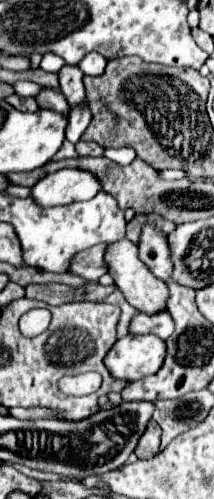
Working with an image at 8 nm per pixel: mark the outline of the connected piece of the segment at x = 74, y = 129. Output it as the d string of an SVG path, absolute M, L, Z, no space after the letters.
M83 105L83 109L81 109L81 111L79 111L79 109L73 109L73 111L69 113L67 139L69 139L71 143L77 143L77 141L81 139L83 131L87 129L89 121L91 121L91 111L89 111L89 107L87 107L87 105Z

